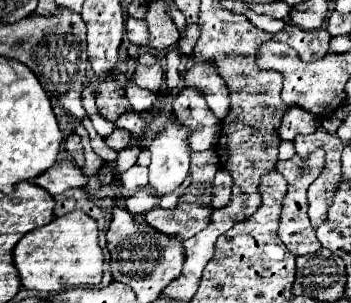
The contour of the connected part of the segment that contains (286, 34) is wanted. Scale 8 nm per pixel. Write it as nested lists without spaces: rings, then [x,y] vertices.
[[[295,24],[287,26],[289,28],[275,34],[275,40],[289,44],[303,58],[303,62],[315,62],[327,54],[331,40],[331,34],[327,30],[301,30]]]

